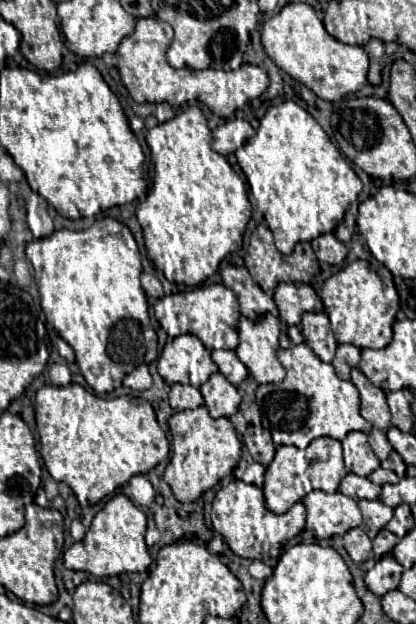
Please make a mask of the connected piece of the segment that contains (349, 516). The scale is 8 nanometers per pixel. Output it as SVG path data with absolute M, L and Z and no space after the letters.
M313 490L303 498L303 504L307 508L307 530L311 530L317 540L329 540L337 534L343 536L363 522L357 502L341 492L327 494Z

